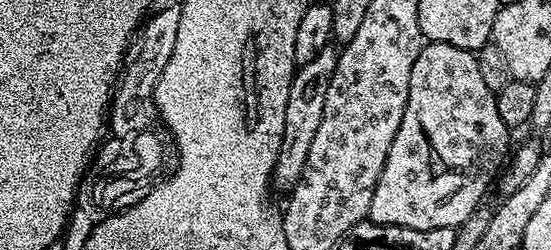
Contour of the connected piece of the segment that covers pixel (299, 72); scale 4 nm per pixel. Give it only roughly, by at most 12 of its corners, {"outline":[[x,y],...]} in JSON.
{"outline":[[338,49],[294,71],[271,184],[292,192],[323,122]]}

